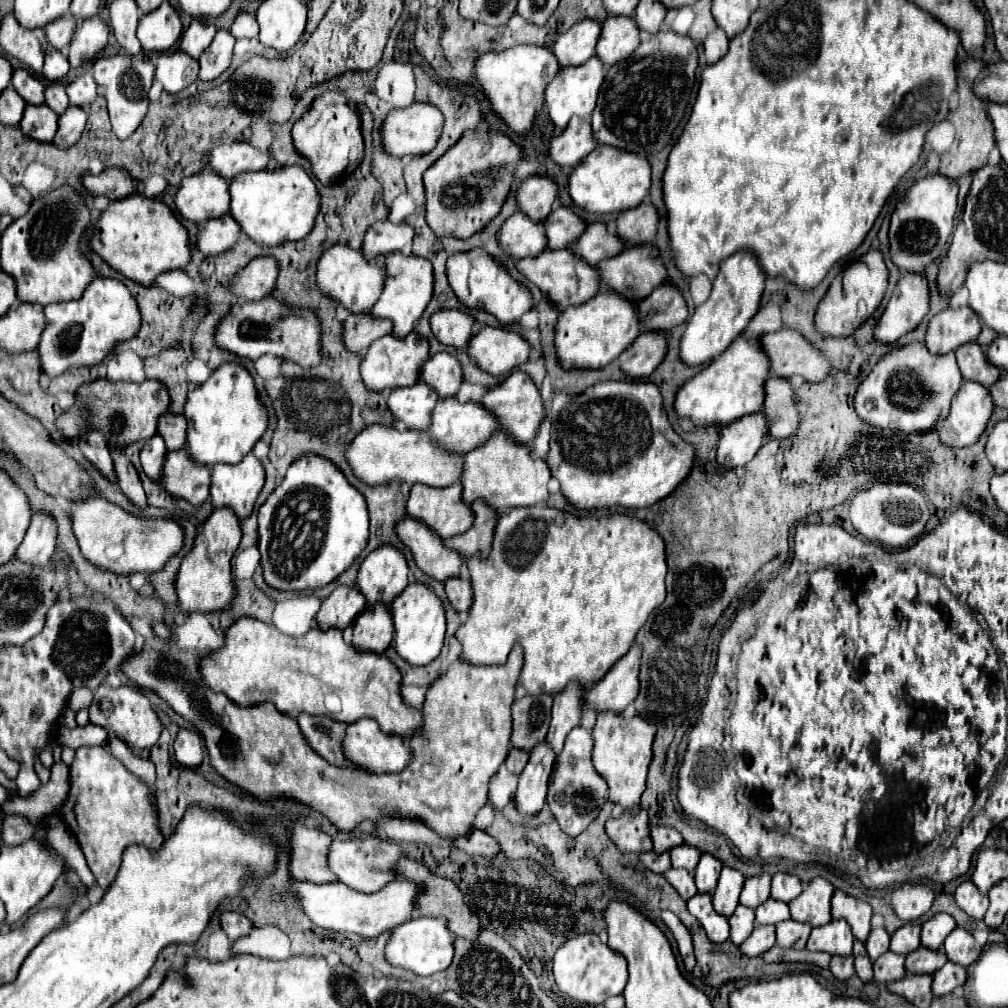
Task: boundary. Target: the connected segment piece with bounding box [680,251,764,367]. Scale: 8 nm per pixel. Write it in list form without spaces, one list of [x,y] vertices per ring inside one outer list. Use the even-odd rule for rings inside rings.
[[[738,251],[738,255],[726,259],[712,283],[710,297],[696,307],[686,325],[686,331],[680,337],[680,361],[688,367],[694,367],[708,363],[724,353],[728,345],[746,329],[750,319],[758,313],[762,291],[764,275],[762,269],[758,269],[756,257],[750,251]]]

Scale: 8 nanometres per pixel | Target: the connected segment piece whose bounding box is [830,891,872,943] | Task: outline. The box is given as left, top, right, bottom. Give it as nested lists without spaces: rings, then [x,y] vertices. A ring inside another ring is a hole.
[[[834,891],[830,905],[832,905],[832,919],[846,919],[852,927],[854,937],[864,943],[870,933],[872,907],[864,901],[856,901],[844,891]]]

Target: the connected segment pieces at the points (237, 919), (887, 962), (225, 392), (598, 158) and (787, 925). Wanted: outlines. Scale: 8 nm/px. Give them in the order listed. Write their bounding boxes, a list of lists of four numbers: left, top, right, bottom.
[[220,911,252,941],[874,951,906,983],[182,363,268,467],[568,145,650,213],[776,921,810,949]]

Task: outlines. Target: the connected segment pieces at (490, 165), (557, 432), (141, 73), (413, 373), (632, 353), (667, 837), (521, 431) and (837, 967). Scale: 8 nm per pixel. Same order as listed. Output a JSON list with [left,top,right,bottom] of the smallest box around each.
[[424,131,522,239],[546,381,694,509],[92,55,152,139],[360,333,428,391],[618,333,666,377],[650,827,682,853],[480,371,544,445],[830,957,854,981]]

